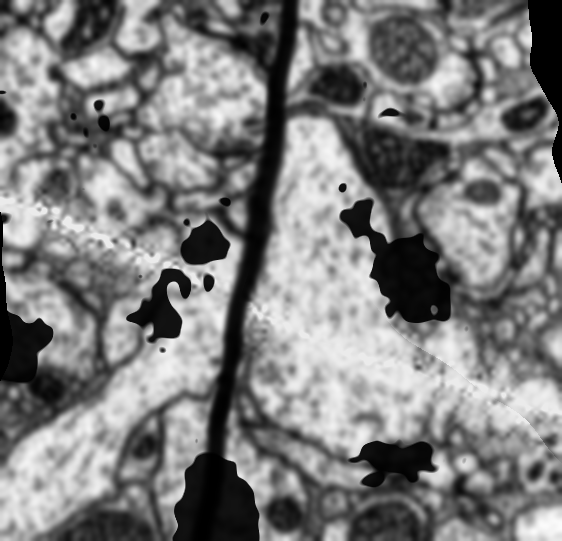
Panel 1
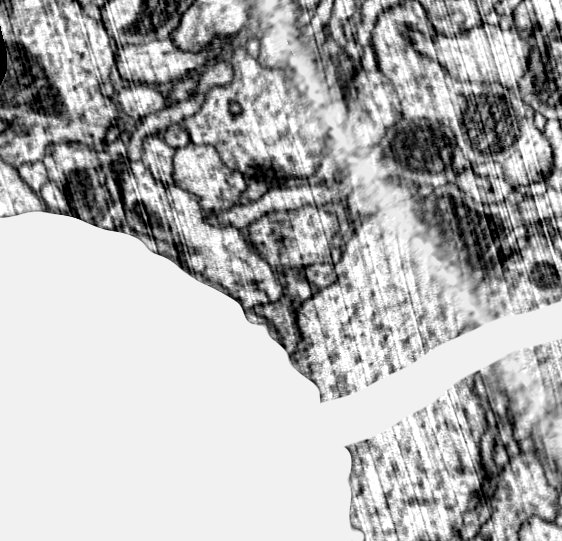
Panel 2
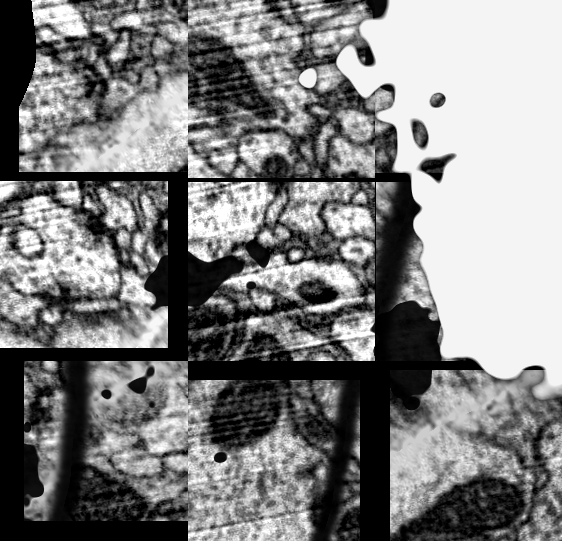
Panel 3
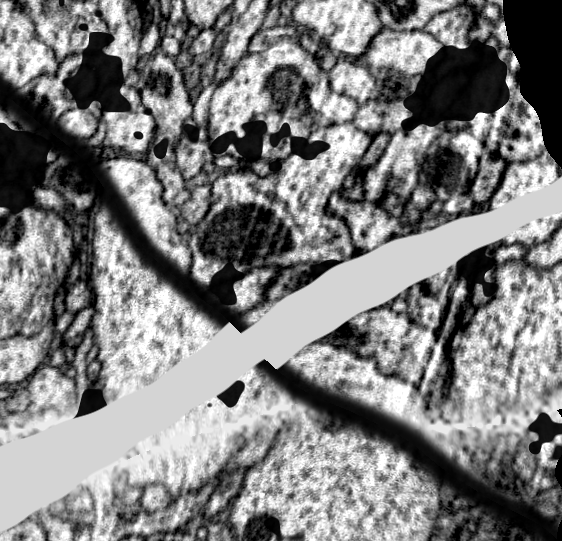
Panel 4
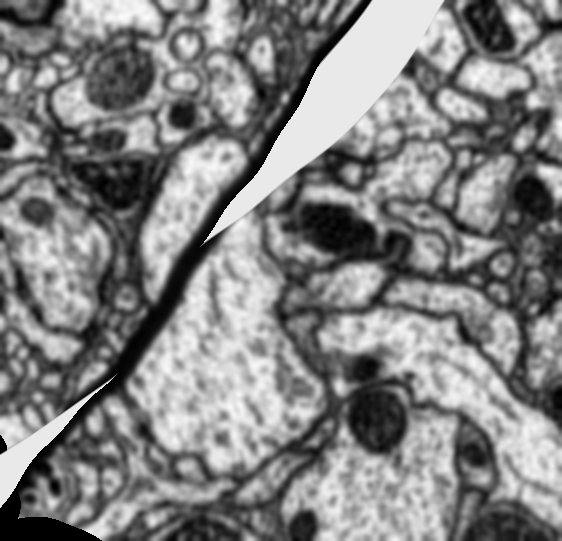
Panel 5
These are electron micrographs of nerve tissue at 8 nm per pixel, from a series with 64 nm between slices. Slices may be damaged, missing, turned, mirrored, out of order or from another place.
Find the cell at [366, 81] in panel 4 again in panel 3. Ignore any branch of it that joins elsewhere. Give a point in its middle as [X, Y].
[325, 78]

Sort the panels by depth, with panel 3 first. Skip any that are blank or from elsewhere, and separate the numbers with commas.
3, 2, 1, 5, 4

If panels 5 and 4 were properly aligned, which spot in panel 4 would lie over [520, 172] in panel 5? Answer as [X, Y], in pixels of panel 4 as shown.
[430, 147]

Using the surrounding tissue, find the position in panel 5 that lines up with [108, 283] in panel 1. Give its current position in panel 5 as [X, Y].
[513, 295]

